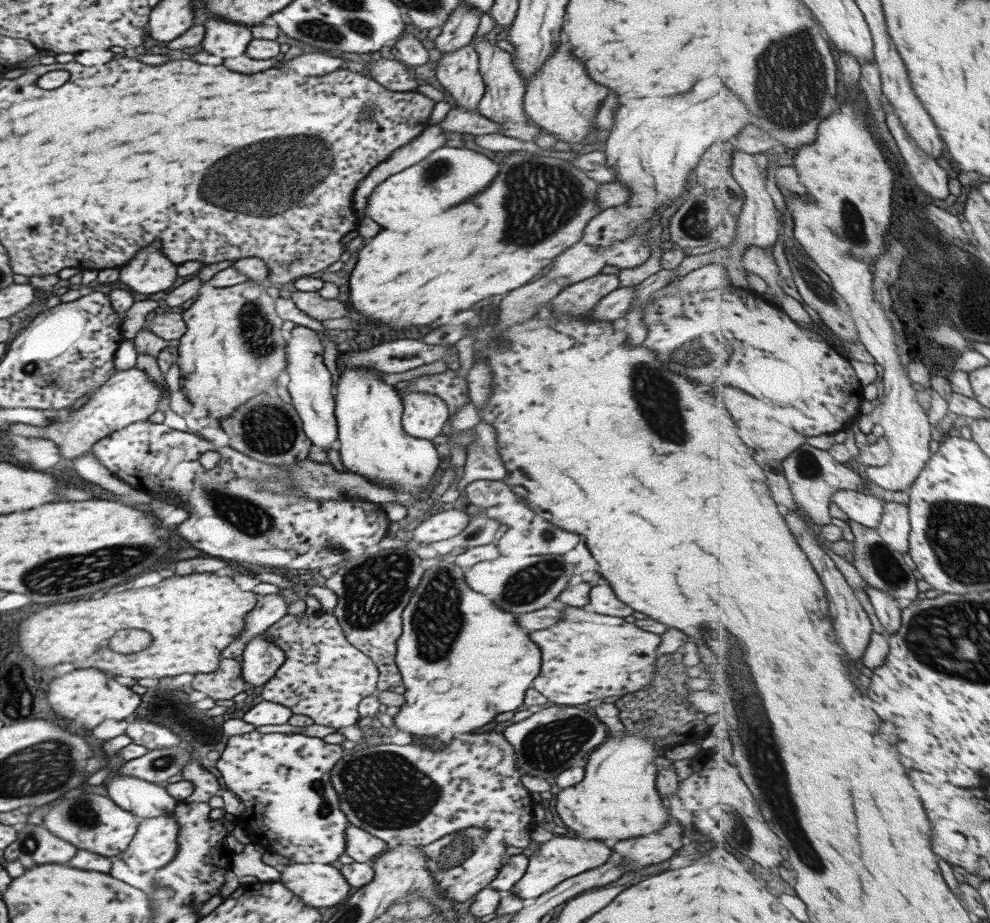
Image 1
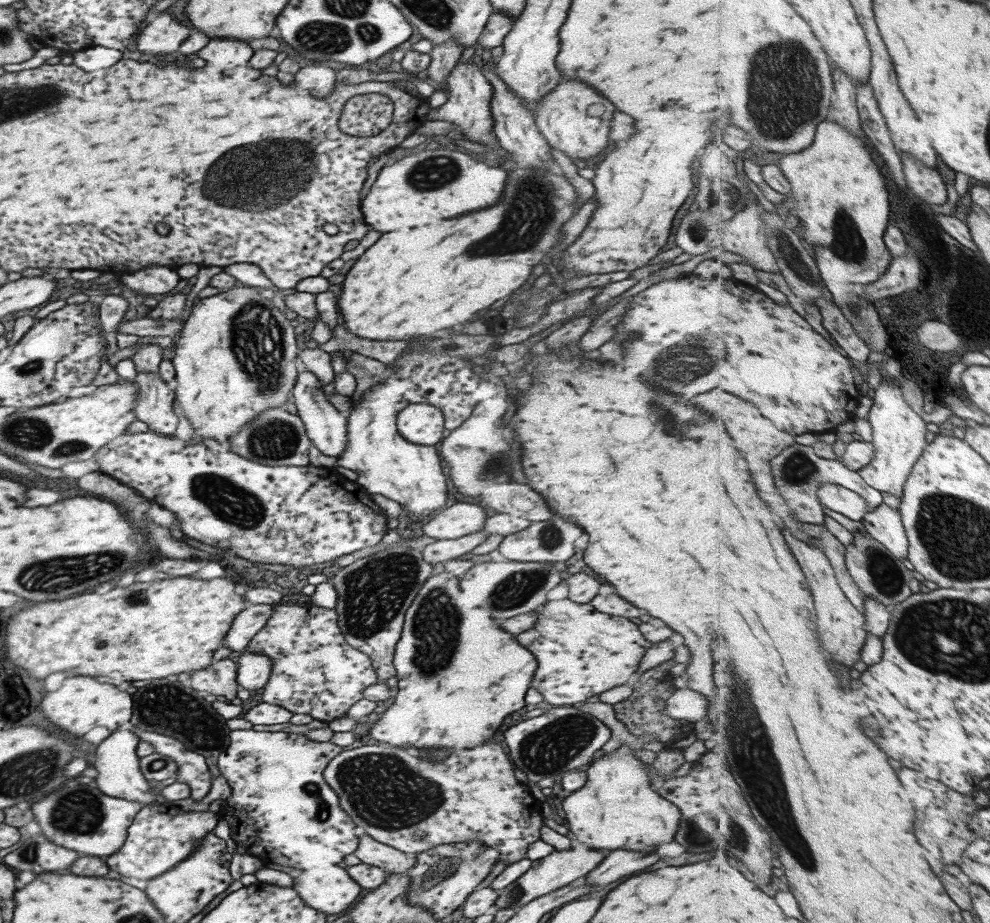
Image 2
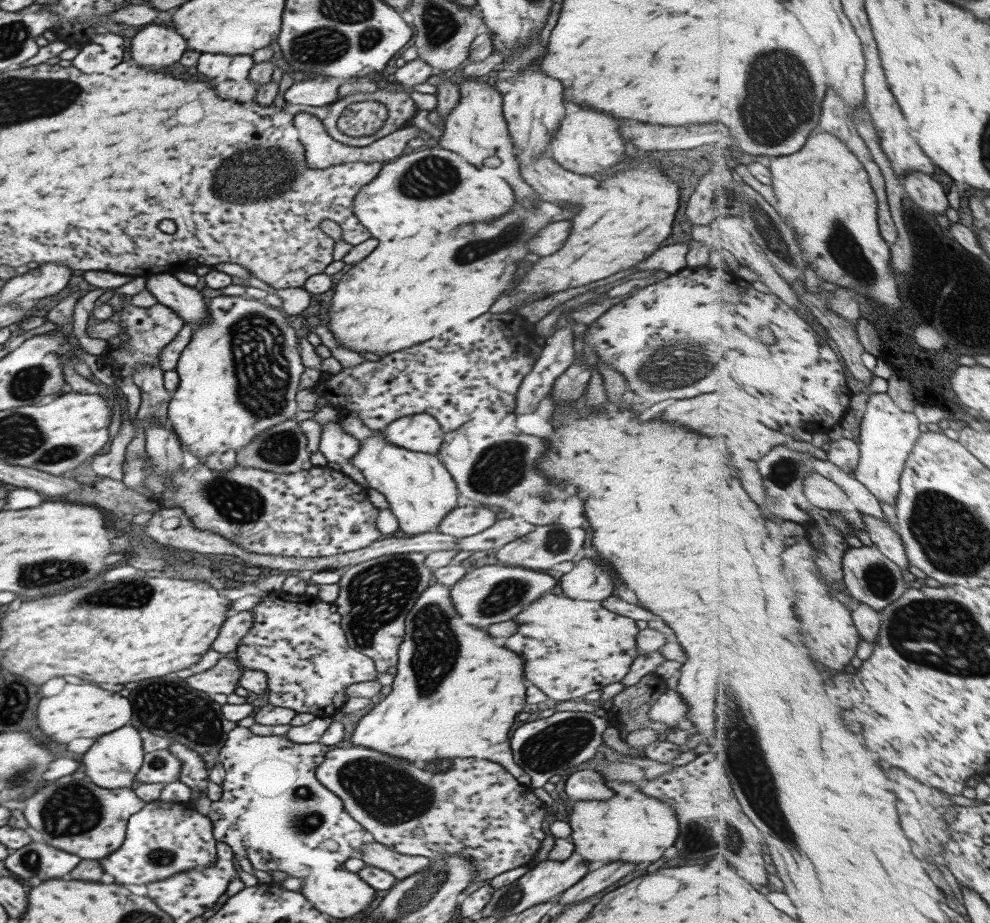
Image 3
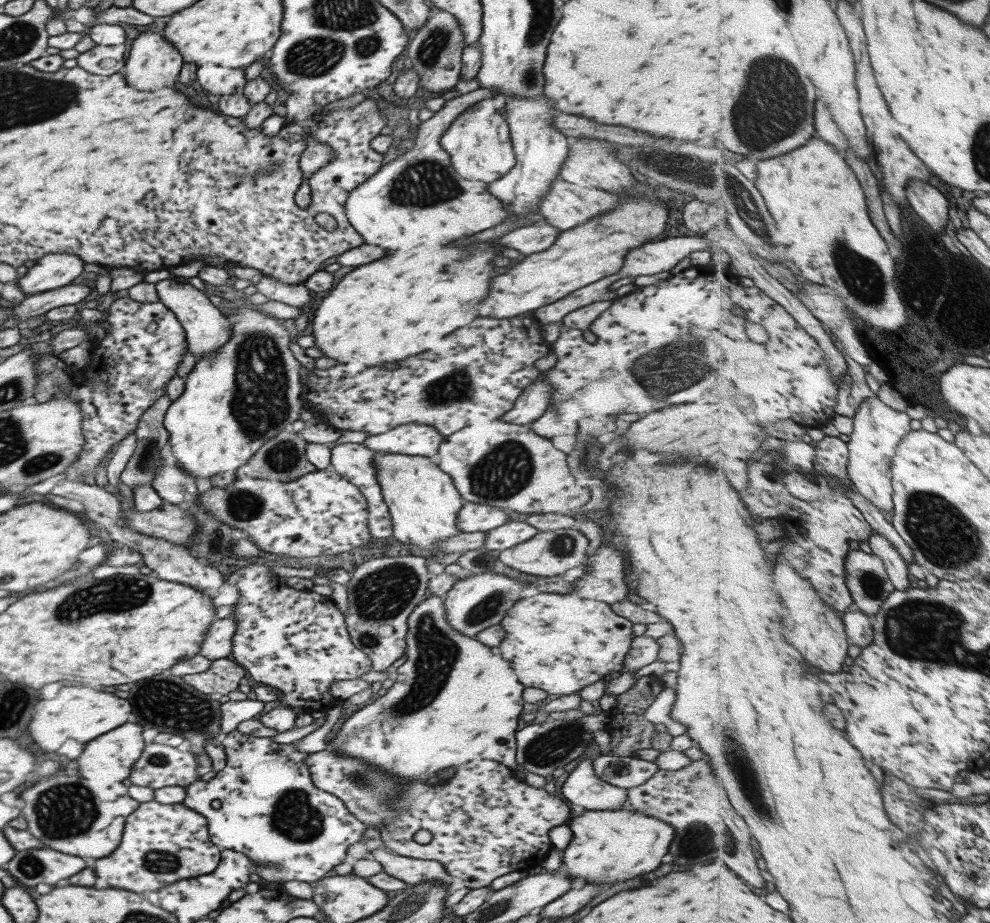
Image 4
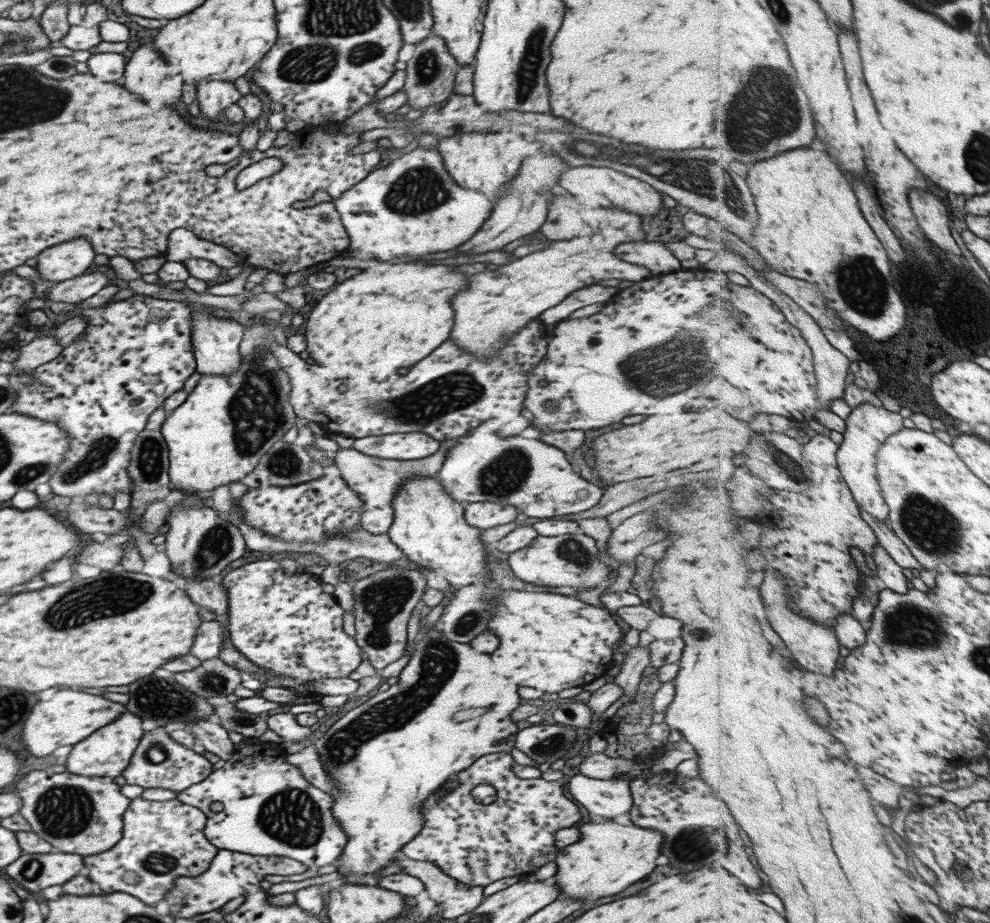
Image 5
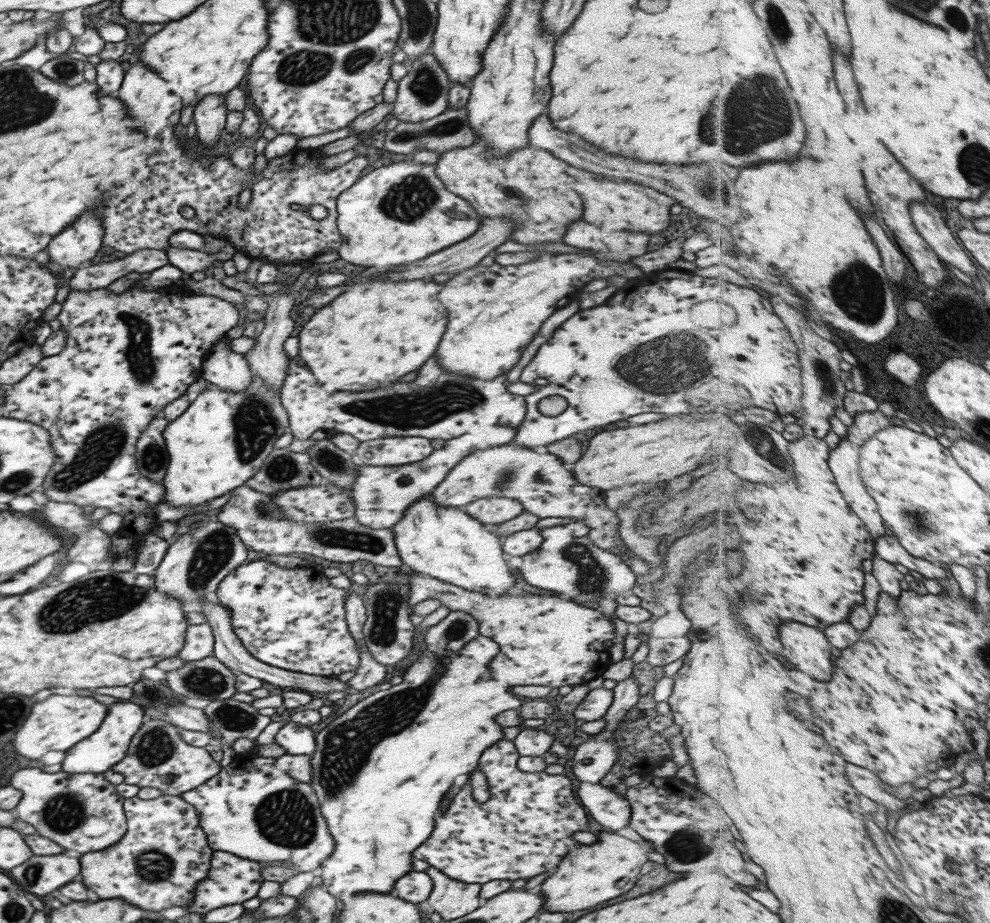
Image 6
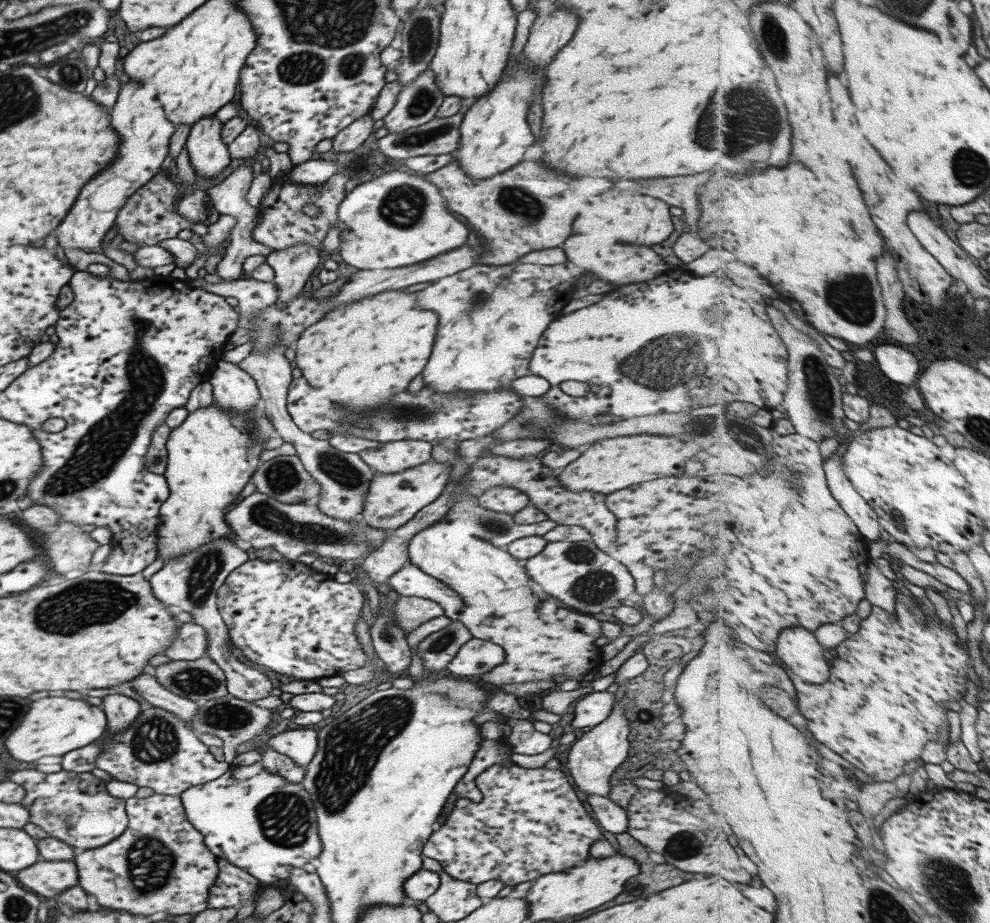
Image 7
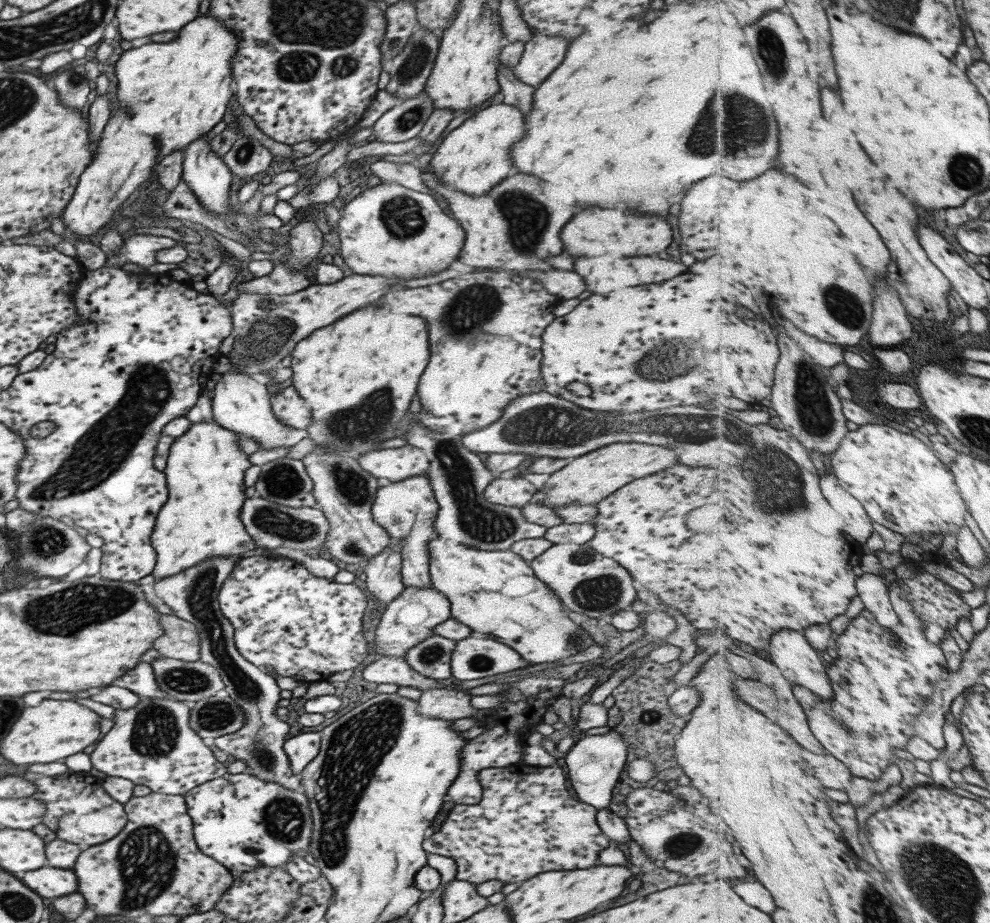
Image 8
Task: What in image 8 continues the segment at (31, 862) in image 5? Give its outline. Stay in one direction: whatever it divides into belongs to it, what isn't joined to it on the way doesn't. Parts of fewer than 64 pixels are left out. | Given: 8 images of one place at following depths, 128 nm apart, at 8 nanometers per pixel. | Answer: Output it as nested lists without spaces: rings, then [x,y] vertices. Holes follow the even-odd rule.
[[[43,866],[37,870],[30,870],[21,876],[23,884],[39,894],[41,898],[57,898],[77,890],[77,880],[71,870]]]

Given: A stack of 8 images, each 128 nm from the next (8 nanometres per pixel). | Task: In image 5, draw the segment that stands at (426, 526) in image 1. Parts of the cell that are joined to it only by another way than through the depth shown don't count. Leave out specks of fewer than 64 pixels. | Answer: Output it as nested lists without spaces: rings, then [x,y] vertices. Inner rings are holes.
[[[470,502],[463,507],[465,522],[480,530],[507,524],[519,513],[514,506],[495,502]]]

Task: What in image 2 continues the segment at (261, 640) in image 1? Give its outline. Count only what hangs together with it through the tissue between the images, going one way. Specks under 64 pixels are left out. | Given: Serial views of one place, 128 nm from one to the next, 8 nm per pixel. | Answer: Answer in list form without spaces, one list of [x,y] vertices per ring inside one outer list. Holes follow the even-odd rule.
[[[242,651],[236,664],[236,682],[239,688],[256,691],[268,682],[272,660],[265,655]]]

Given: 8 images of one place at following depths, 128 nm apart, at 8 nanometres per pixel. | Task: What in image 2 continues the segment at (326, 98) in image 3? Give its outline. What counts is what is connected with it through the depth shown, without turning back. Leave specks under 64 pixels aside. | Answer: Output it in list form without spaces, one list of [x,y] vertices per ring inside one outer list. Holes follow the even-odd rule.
[[[317,63],[303,66],[297,74],[295,74],[295,84],[303,86],[303,92],[309,92],[313,98],[325,98],[335,84],[335,76],[333,70],[329,68],[328,64]]]

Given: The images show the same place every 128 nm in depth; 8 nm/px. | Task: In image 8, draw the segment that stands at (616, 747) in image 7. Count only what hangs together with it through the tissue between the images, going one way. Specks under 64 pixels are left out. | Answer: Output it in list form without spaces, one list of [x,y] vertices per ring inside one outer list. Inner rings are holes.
[[[613,730],[605,734],[585,735],[574,742],[574,745],[563,755],[563,762],[565,762],[567,778],[577,795],[577,800],[596,809],[608,808],[613,786],[625,764],[626,747],[621,736]]]

